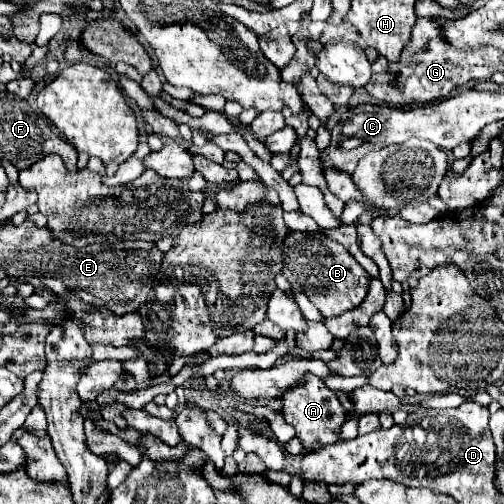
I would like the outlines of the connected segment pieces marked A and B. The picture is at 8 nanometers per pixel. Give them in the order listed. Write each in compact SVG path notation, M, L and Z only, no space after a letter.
M309 377L305 387L293 389L293 393L283 393L281 399L283 399L283 409L281 409L283 417L289 425L295 427L297 439L301 441L307 453L317 451L319 447L343 441L341 425L347 421L347 411L335 397L335 391L327 389L323 381L317 381L317 377Z
M291 231L287 235L287 239L283 241L283 275L289 279L289 283L295 289L301 289L309 299L317 297L317 309L325 315L325 317L337 317L343 315L345 311L351 311L355 307L359 307L359 303L365 299L367 291L369 291L369 273L353 259L353 255L337 241L315 241L309 239L309 233L299 233L299 231Z

